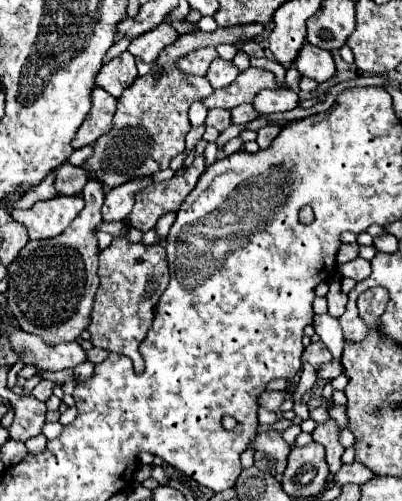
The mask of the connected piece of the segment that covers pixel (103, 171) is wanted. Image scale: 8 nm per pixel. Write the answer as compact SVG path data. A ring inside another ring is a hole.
M262 25L226 27L226 29L216 29L214 33L196 31L196 33L182 35L174 45L162 51L162 55L156 59L156 67L162 71L150 71L144 77L136 77L136 81L118 99L112 129L94 141L92 145L94 153L82 165L86 177L100 181L104 185L104 193L108 193L110 189L126 183L128 179L140 179L144 175L152 177L156 171L168 169L170 161L176 155L184 153L186 149L184 137L190 131L188 107L194 101L214 91L204 77L180 73L176 67L176 59L200 47L216 47L220 43L240 45L242 41L258 37L262 31L264 31Z

